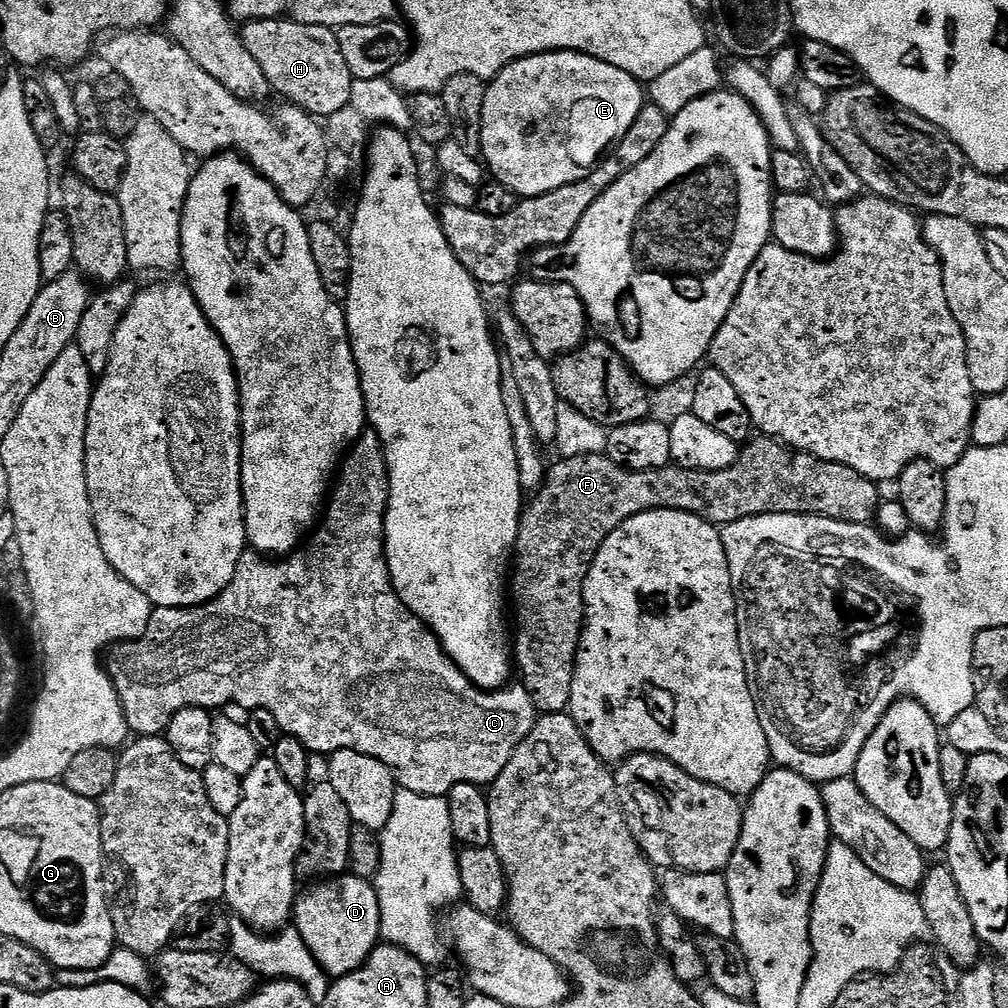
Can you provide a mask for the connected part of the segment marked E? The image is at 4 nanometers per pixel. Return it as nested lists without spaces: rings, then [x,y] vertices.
[[[543,52],[537,56],[527,56],[525,60],[516,60],[510,66],[501,70],[497,76],[493,76],[486,87],[486,98],[482,102],[482,118],[480,119],[482,126],[480,152],[482,153],[483,163],[495,183],[514,190],[516,195],[521,198],[541,196],[547,192],[558,190],[562,186],[570,186],[574,182],[585,180],[589,172],[601,163],[605,153],[617,142],[624,139],[624,135],[634,126],[634,122],[645,103],[646,92],[641,81],[635,80],[630,74],[626,74],[626,70],[618,70],[618,66],[610,66],[593,56],[587,56],[581,52]]]

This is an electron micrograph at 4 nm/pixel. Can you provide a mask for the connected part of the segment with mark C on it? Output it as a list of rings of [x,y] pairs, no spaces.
[[[368,428],[356,439],[341,465],[338,483],[326,504],[324,525],[323,520],[319,525],[320,544],[312,544],[309,548],[301,547],[279,562],[265,558],[259,552],[245,550],[230,586],[222,595],[216,596],[209,604],[201,604],[199,608],[156,608],[140,639],[117,644],[111,649],[112,661],[107,661],[106,667],[112,677],[112,684],[116,687],[120,705],[124,708],[129,729],[140,738],[160,736],[167,733],[168,724],[174,714],[178,714],[178,710],[217,710],[216,708],[224,708],[227,704],[241,704],[244,710],[270,710],[277,718],[282,732],[298,738],[308,747],[309,753],[331,754],[338,750],[354,750],[382,762],[386,767],[395,770],[396,783],[400,788],[416,794],[445,797],[456,785],[491,785],[509,764],[517,746],[534,730],[538,719],[536,707],[523,683],[516,682],[495,690],[485,690],[472,683],[471,678],[444,652],[440,639],[433,634],[432,629],[405,606],[400,595],[396,593],[396,587],[392,585],[392,575],[384,553],[384,515],[387,509],[388,467],[384,457],[384,444],[378,434]]]

